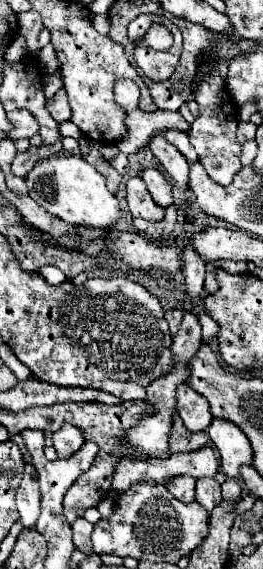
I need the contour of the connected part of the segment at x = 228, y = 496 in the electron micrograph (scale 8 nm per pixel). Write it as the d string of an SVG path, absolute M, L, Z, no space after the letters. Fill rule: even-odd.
M225 480L221 484L221 492L223 492L225 502L239 502L241 500L241 486L235 480Z

